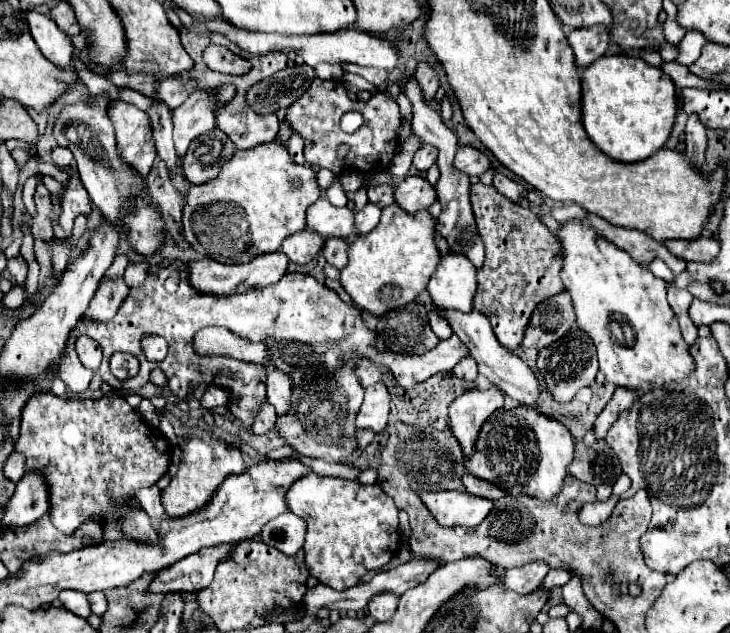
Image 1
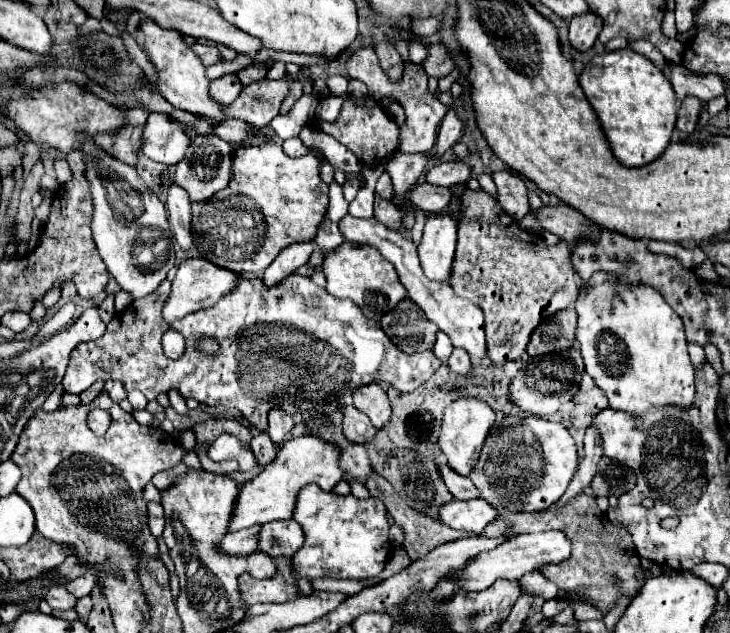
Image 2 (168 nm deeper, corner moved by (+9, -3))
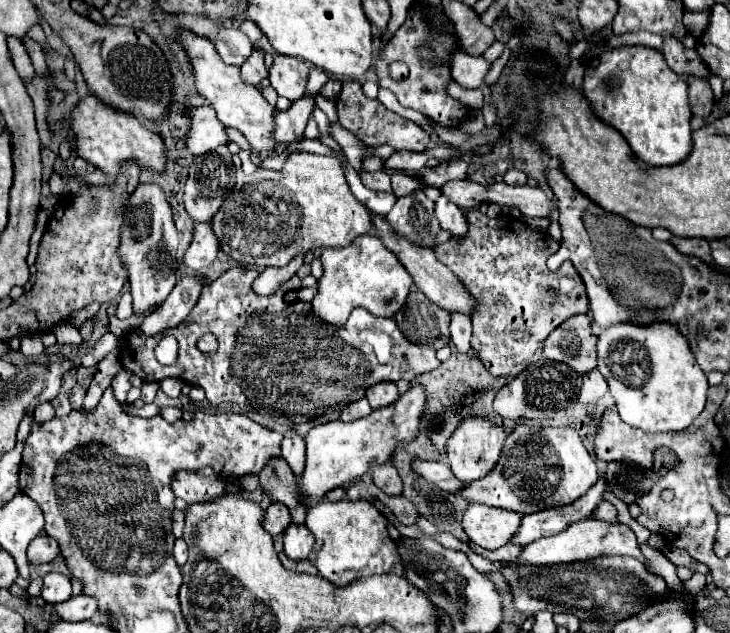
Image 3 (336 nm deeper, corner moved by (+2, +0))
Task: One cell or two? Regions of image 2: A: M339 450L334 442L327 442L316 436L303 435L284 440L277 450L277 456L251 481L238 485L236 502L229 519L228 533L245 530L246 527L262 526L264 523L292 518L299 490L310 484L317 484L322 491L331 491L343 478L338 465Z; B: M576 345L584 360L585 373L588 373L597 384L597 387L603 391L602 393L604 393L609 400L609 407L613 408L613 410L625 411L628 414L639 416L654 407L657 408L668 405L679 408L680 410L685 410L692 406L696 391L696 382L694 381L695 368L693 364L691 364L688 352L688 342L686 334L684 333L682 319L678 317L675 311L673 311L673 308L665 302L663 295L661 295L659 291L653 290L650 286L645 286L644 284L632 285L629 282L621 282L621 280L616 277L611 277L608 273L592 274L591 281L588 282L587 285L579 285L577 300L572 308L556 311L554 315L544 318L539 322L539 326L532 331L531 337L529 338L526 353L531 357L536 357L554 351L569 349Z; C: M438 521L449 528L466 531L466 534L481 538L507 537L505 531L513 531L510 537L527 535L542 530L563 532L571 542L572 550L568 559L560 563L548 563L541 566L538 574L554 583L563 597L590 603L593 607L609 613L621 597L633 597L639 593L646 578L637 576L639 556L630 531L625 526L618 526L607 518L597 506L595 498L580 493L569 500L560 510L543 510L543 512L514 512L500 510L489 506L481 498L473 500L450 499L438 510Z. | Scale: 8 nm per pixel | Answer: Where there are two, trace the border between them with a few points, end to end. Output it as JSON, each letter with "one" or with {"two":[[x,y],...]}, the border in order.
{"A":"one","B":{"two":[[573,306],[577,315],[574,337],[574,341],[577,344]]},"C":{"two":[[499,511],[497,516],[478,536]]}}

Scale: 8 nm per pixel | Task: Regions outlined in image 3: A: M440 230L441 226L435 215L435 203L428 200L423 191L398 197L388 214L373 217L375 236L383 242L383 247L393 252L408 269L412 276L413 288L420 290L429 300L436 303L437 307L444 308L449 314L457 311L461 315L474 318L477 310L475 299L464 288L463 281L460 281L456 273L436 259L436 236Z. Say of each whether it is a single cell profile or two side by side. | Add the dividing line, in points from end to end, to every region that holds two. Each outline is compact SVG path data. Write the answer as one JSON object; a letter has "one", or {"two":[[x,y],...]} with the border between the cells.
{"A":{"two":[[384,216],[387,224],[397,234],[406,237],[420,247],[434,249]]}}

